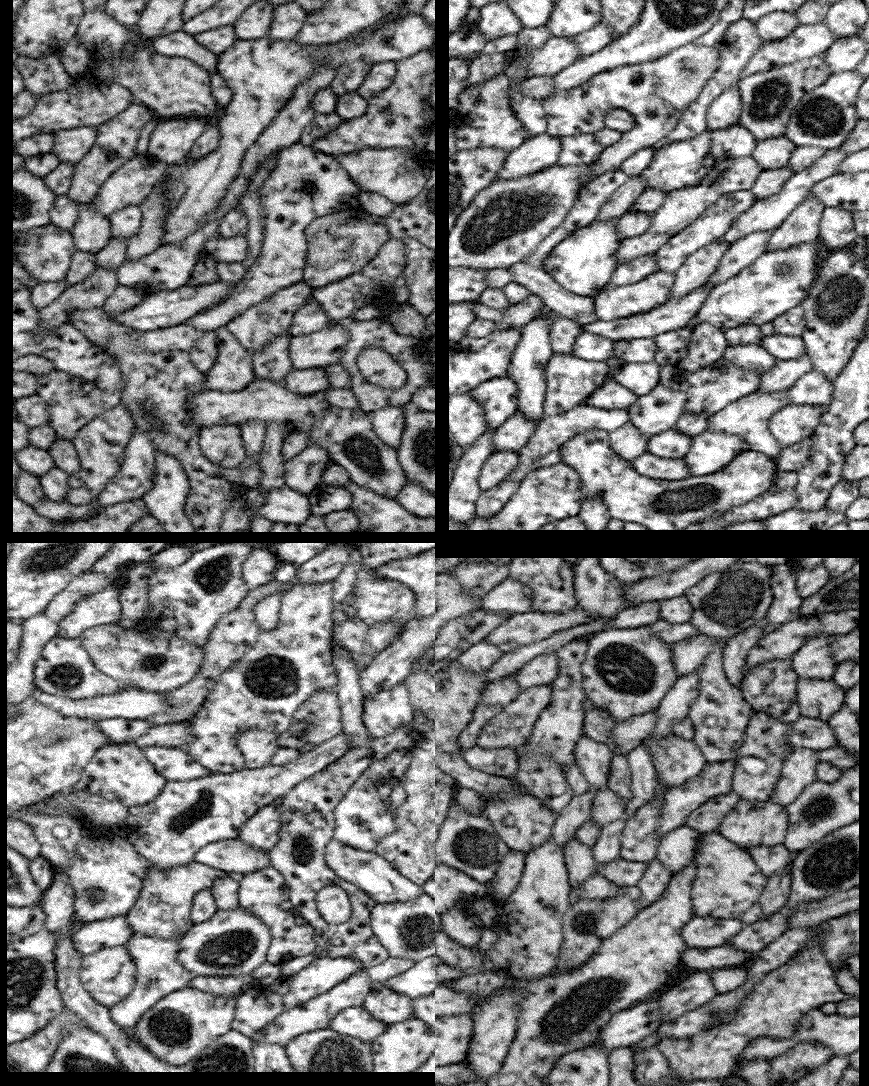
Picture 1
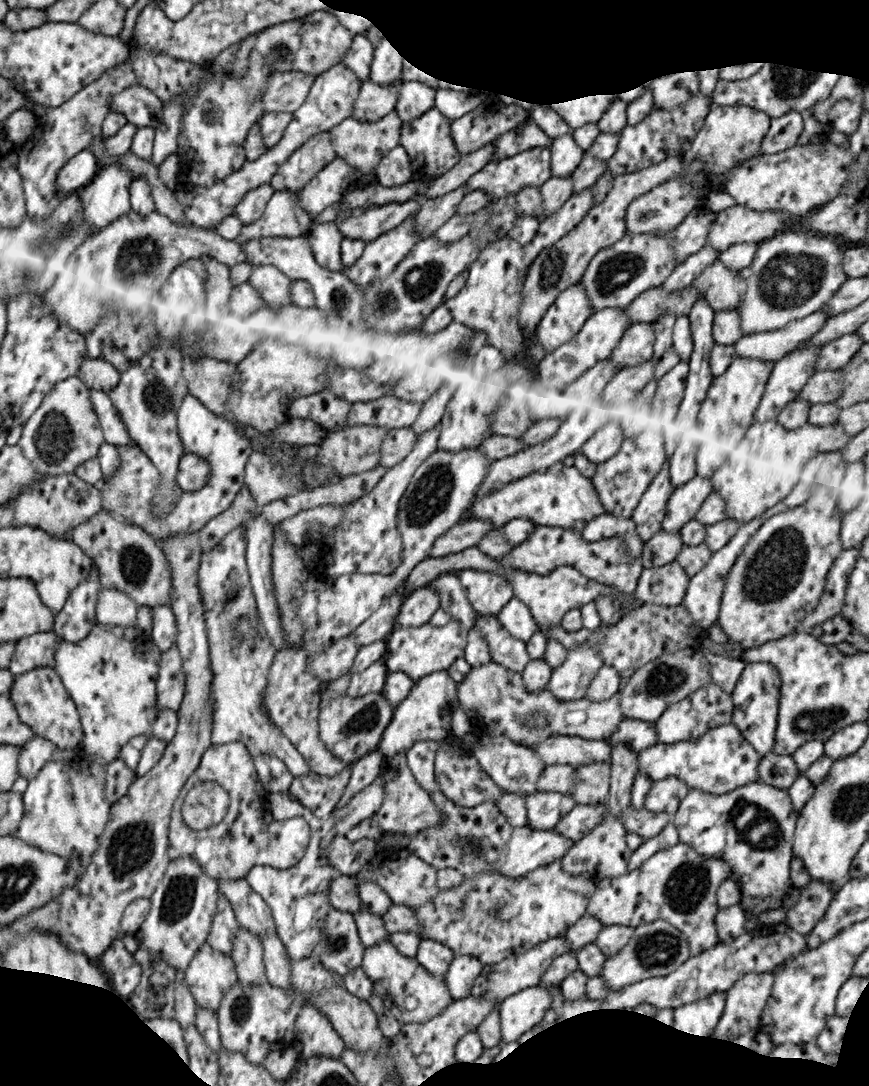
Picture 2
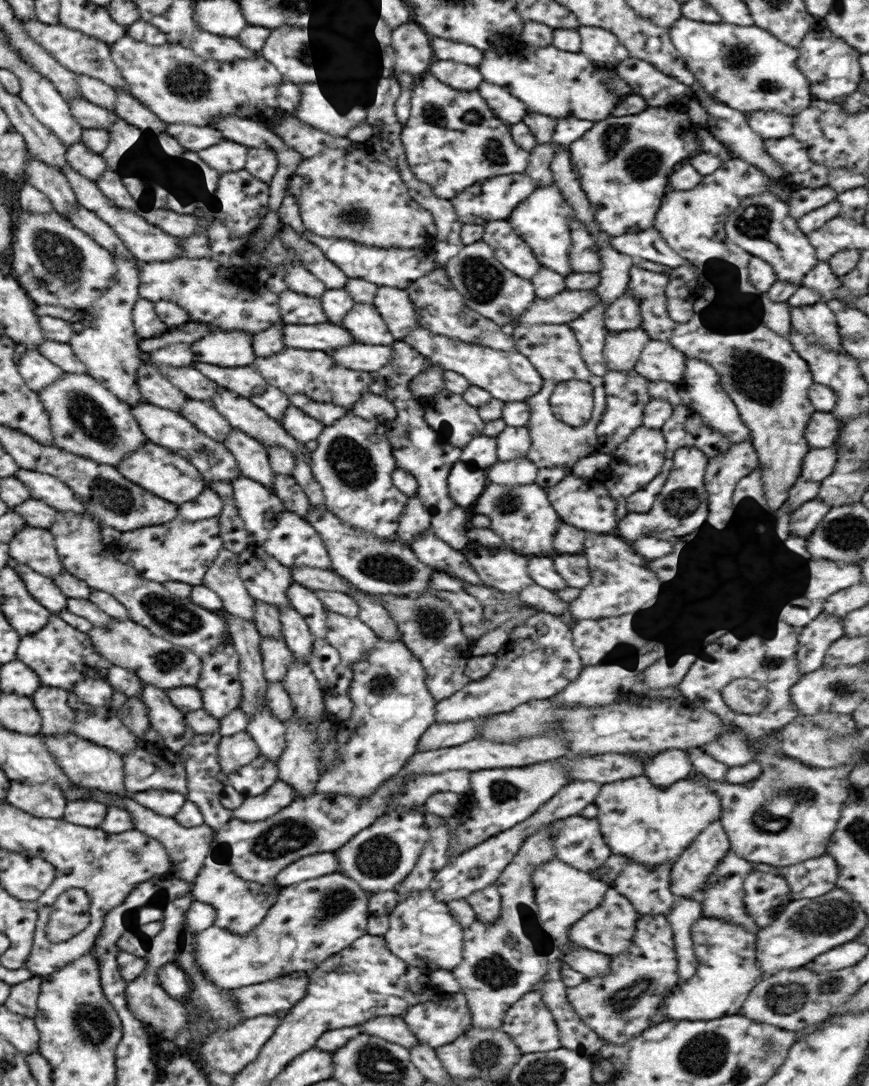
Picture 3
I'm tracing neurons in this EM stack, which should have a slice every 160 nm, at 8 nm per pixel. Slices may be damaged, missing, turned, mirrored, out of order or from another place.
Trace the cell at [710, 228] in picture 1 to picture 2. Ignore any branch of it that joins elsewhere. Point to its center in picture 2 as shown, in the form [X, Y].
[832, 356]

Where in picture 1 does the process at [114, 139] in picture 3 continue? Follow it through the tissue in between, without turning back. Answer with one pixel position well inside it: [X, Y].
[680, 207]

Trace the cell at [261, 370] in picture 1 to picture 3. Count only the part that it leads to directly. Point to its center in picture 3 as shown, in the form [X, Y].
[625, 313]

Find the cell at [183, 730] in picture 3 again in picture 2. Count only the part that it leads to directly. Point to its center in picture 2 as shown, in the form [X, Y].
[375, 221]

